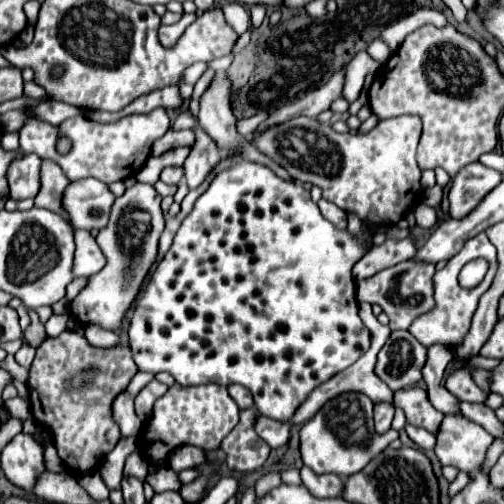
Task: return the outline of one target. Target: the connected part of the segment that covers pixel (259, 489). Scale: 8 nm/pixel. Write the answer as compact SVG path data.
M271 471L262 476L255 485L255 493L258 498L263 497L269 491L281 483L281 476L278 471Z

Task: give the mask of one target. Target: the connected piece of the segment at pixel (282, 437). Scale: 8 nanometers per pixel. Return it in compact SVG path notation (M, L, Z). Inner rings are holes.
M256 416L254 430L272 448L280 448L290 440L290 424L288 422L276 422L272 418Z

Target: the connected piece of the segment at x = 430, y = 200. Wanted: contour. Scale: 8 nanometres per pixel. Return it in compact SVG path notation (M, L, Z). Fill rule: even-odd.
M436 184L435 186L427 190L427 192L424 194L422 202L428 204L428 206L436 207L441 203L443 194L443 188Z

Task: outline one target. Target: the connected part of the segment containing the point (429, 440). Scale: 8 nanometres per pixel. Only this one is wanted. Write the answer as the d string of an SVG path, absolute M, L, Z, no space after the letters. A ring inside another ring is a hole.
M406 424L406 432L408 432L410 440L414 444L418 444L418 448L422 448L422 450L432 450L434 448L434 434L430 434L428 430Z

